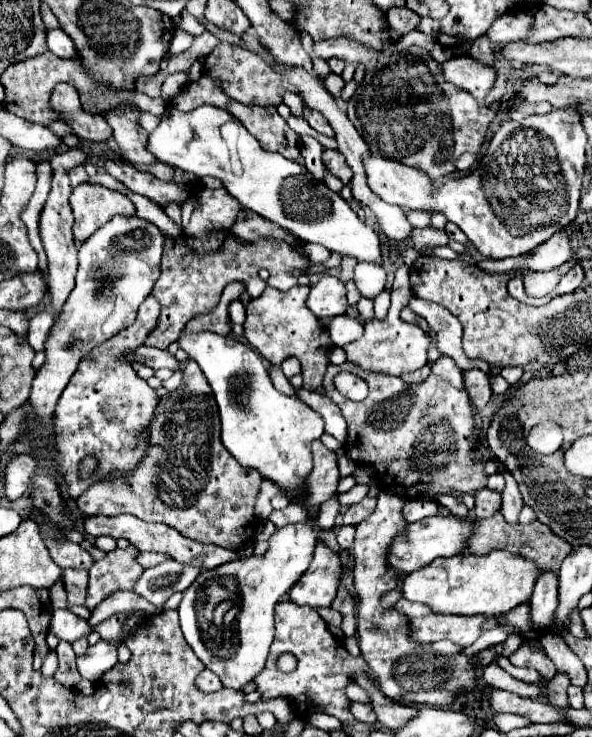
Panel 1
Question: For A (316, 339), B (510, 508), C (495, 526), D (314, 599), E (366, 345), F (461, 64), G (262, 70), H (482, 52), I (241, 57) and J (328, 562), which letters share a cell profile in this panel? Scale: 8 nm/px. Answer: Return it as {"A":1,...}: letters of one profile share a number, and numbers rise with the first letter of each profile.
{"A":1,"B":2,"C":3,"D":4,"E":5,"F":6,"G":7,"H":8,"I":7,"J":4}

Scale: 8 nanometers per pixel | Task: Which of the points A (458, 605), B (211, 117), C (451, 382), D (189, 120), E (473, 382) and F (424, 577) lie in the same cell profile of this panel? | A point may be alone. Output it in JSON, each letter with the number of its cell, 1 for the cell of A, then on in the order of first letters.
{"A":1,"B":2,"C":3,"D":2,"E":4,"F":1}

